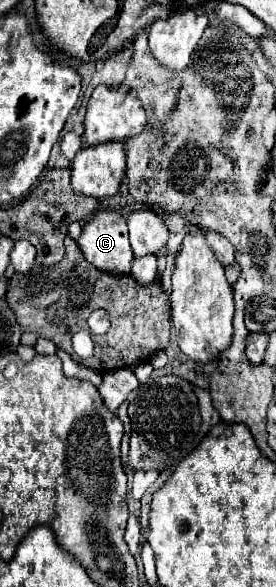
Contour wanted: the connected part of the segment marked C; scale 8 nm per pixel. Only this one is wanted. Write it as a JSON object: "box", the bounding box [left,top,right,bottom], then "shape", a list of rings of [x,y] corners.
{"box":[77,211,133,275],"shape":[[[99,211],[91,217],[91,221],[83,227],[81,239],[77,241],[77,245],[81,247],[85,259],[95,265],[99,271],[109,273],[109,275],[129,275],[131,273],[131,265],[133,265],[133,251],[129,245],[129,233],[127,233],[127,225],[125,219],[115,213],[115,211]]]}

